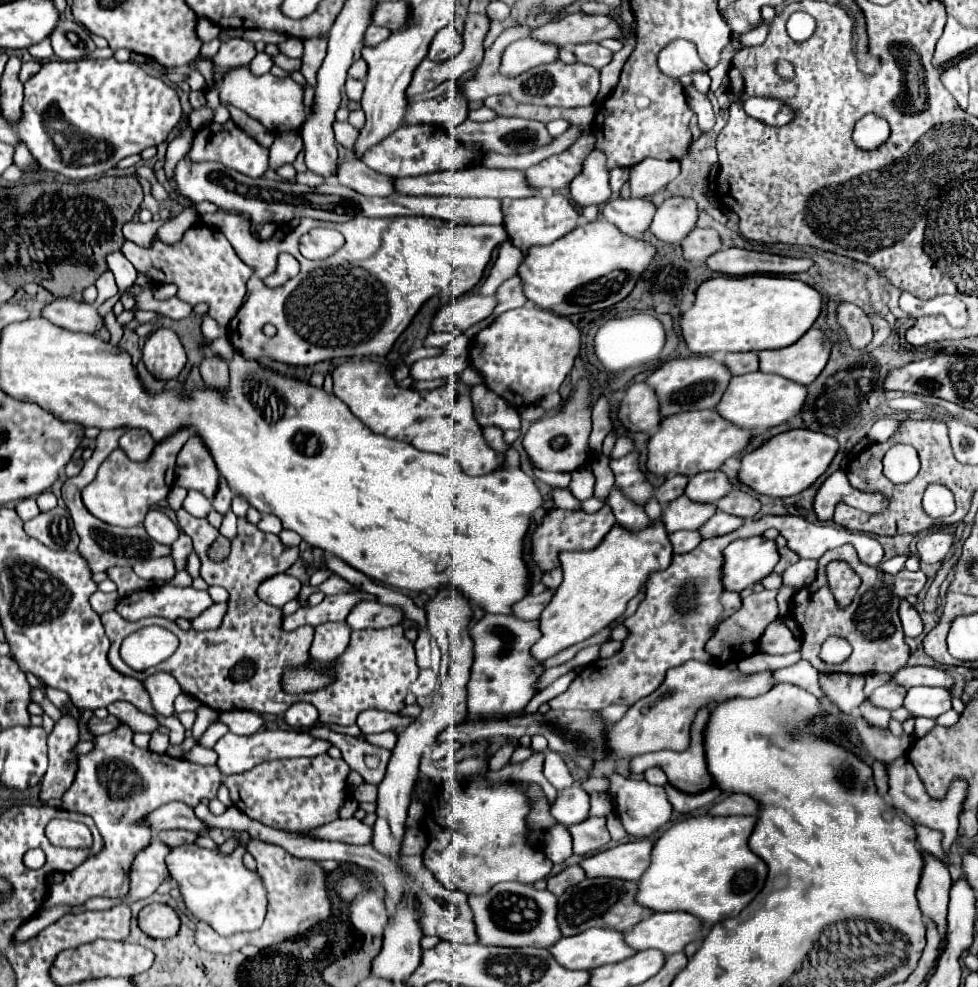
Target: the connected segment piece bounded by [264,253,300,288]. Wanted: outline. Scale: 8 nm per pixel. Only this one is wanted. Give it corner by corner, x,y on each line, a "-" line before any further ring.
282,253
278,257
276,271
265,278
264,283
269,287
278,287
295,277
300,270
299,262
290,254

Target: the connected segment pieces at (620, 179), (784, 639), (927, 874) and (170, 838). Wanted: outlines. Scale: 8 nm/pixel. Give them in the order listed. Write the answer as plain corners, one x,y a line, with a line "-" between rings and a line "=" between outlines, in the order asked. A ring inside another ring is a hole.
613,169
611,171
611,189
613,189
613,195
617,197
619,195
619,189
621,189
621,185
625,183
629,179
629,169
=
775,621
771,623
763,633
763,651
769,655
785,655
799,651
801,643
793,637
793,633
787,629
785,623
=
925,855
925,867
917,891
919,907
923,911
923,917
933,921
937,925
937,931
941,935
939,943
939,955
945,949
945,933
947,933
947,903
949,903
949,889
951,889
951,877
948,867
945,867
939,859
933,859
931,855
=
163,831
161,833
161,839
163,843
167,843
169,847
179,847
179,845
185,845
185,843
195,843
199,835
193,835
191,831

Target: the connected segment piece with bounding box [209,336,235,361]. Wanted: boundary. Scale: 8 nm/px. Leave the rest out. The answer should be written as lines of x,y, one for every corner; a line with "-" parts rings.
226,336
222,339
215,339
215,341
209,345
209,349
211,349
215,355
219,355
219,357
223,357
223,359
227,359
227,361
231,361
233,351
235,351

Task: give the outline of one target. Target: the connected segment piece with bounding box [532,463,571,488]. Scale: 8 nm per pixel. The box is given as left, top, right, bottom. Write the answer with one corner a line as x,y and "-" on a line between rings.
533,463
532,471
538,479
540,479
541,481
553,488
567,488
571,480
570,473
555,473
541,471
540,469
537,469
537,467
535,467

